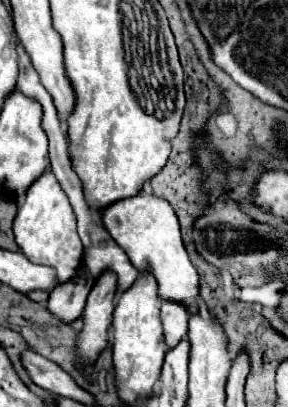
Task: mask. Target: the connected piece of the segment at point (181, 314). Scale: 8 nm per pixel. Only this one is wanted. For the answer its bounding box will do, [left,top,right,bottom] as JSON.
[160,300,188,350]

